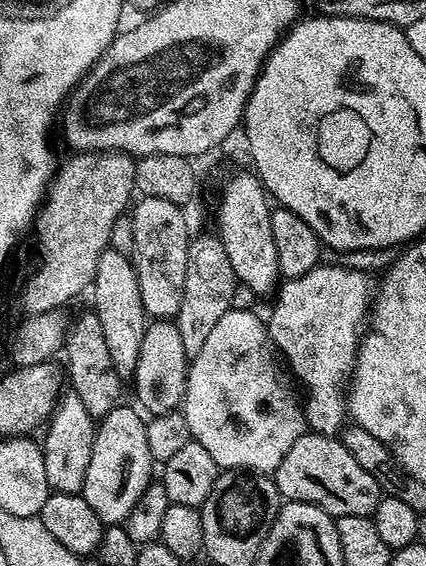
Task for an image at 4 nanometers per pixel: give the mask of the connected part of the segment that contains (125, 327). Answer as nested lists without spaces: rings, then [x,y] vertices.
[[[107,247],[96,265],[93,293],[92,312],[100,319],[100,328],[104,330],[112,367],[116,367],[116,371],[124,379],[133,378],[136,359],[140,359],[140,343],[144,340],[144,331],[148,324],[144,303],[140,299],[140,283],[135,262],[120,255],[120,251]]]

